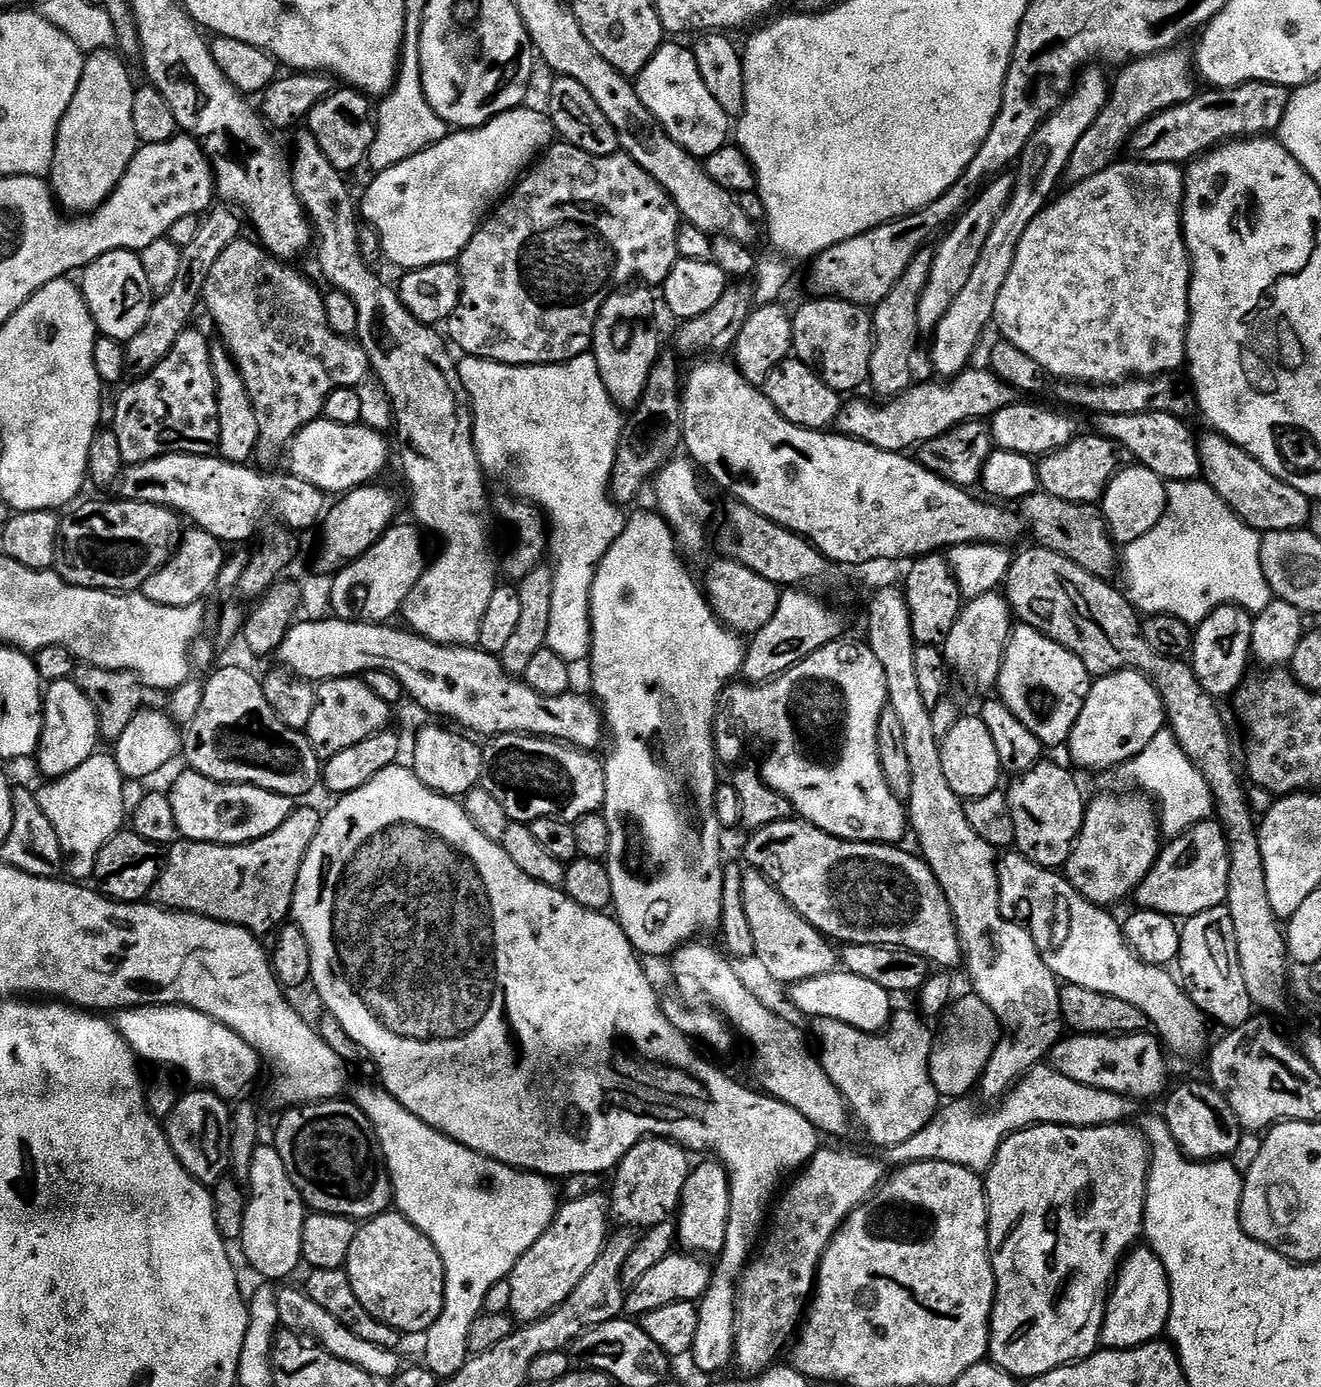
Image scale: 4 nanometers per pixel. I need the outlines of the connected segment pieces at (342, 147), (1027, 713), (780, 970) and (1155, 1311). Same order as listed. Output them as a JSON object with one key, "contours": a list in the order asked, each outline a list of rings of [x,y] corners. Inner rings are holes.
{"contours":[[[[347,86],[337,87],[314,110],[310,110],[306,121],[307,131],[318,138],[318,146],[322,146],[322,154],[339,172],[351,174],[359,164],[368,159],[368,151],[374,142],[376,121],[374,119],[374,104],[357,88]]],[[[1017,623],[1008,634],[1004,661],[994,688],[995,691],[1000,691],[997,692],[998,699],[1008,707],[1010,714],[1014,714],[1014,718],[1018,718],[1018,722],[1022,722],[1022,726],[1026,726],[1026,730],[1030,730],[1030,734],[1034,734],[1034,738],[1038,738],[1045,749],[1052,750],[1059,744],[1060,747],[1067,745],[1074,730],[1074,722],[1078,722],[1078,714],[1082,714],[1082,706],[1086,706],[1093,679],[1092,673],[1086,670],[1086,666],[1082,666],[1082,658],[1078,658],[1058,642],[1046,638],[1029,624]]],[[[745,871],[742,878],[742,903],[746,906],[746,918],[754,934],[756,957],[778,982],[791,986],[804,979],[817,978],[837,967],[838,952],[833,941],[810,926],[810,922],[806,922],[806,918],[802,918],[802,914],[798,914],[798,910],[794,910],[786,898],[782,898],[776,885],[771,884],[761,872]]],[[[1137,1246],[1124,1257],[1110,1288],[1100,1342],[1105,1349],[1137,1348],[1165,1335],[1170,1314],[1170,1288],[1160,1259],[1147,1246]]]]}

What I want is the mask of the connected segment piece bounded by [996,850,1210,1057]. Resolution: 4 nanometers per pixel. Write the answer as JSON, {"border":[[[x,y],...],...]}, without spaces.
{"border":[[[1015,850],[1005,851],[999,857],[996,874],[1001,905],[1013,904],[1025,916],[1034,946],[1057,980],[1098,994],[1110,994],[1110,998],[1122,998],[1122,1002],[1138,1006],[1151,1031],[1169,1053],[1205,1055],[1210,1039],[1204,1013],[1168,968],[1150,966],[1128,949],[1121,925],[1108,913],[1111,911],[1079,896],[1059,871],[1038,866]]]}

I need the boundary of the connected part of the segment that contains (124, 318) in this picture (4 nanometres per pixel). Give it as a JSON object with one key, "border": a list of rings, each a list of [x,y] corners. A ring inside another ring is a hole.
{"border":[[[135,252],[102,254],[102,258],[98,258],[93,264],[83,269],[83,276],[82,291],[86,298],[86,306],[96,323],[97,333],[100,336],[109,336],[121,342],[132,340],[134,334],[138,334],[138,330],[142,330],[142,326],[146,326],[146,318],[150,318],[150,310],[154,299],[154,293],[142,268],[139,255]]]}

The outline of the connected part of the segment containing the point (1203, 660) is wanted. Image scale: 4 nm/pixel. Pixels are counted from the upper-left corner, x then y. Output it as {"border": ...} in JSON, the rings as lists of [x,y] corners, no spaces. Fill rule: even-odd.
{"border":[[[1221,604],[1201,624],[1195,625],[1190,663],[1200,689],[1213,698],[1231,697],[1249,675],[1248,662],[1253,659],[1251,630],[1253,617],[1242,608]]]}

